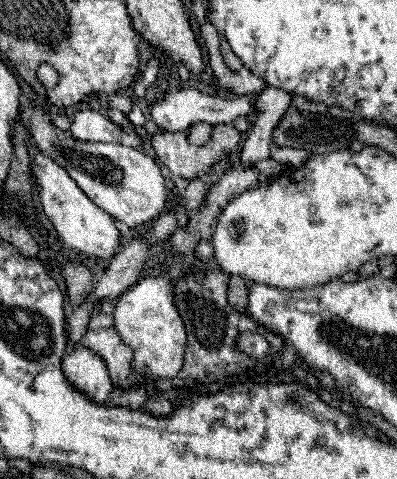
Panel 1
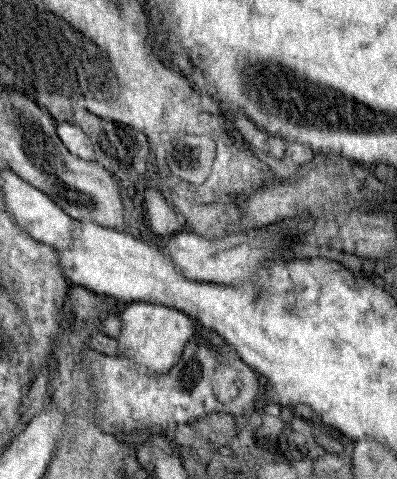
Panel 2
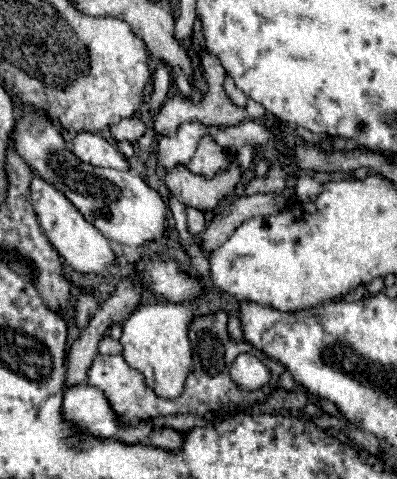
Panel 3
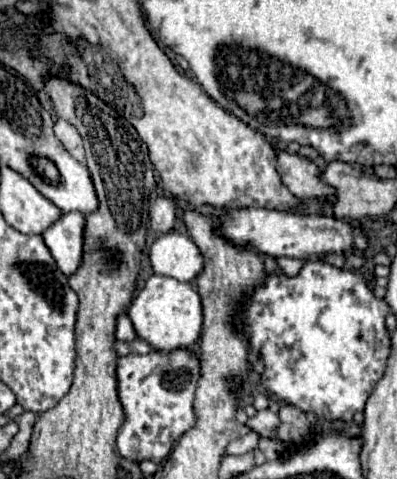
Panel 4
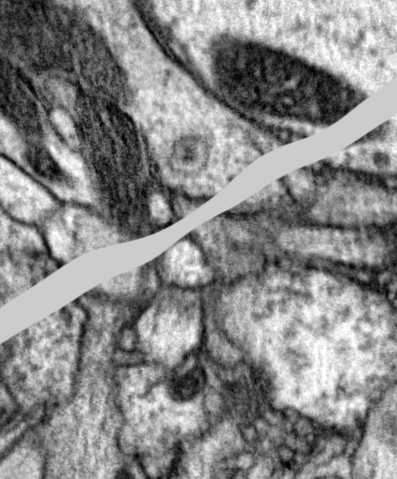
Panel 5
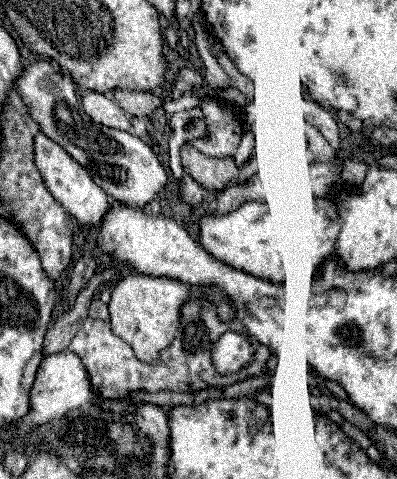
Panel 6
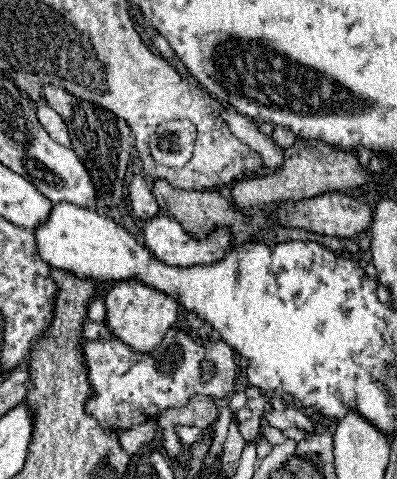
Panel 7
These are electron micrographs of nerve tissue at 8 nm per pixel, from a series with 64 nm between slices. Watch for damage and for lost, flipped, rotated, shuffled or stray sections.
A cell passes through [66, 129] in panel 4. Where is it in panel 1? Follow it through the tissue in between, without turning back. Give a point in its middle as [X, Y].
[90, 127]

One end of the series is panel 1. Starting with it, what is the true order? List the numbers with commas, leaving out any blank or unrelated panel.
1, 3, 6, 2, 7, 5, 4

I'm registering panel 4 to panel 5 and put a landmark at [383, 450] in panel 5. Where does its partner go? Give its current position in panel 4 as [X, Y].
[382, 448]

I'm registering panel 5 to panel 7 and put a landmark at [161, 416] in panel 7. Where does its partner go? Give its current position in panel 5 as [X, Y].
[182, 439]

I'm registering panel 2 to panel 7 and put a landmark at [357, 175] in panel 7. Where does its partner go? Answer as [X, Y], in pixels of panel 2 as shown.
[376, 193]

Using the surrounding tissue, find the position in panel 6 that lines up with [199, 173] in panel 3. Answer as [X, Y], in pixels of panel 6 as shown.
[203, 146]

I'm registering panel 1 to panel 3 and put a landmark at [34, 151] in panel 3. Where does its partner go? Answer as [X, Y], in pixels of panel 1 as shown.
[31, 127]

